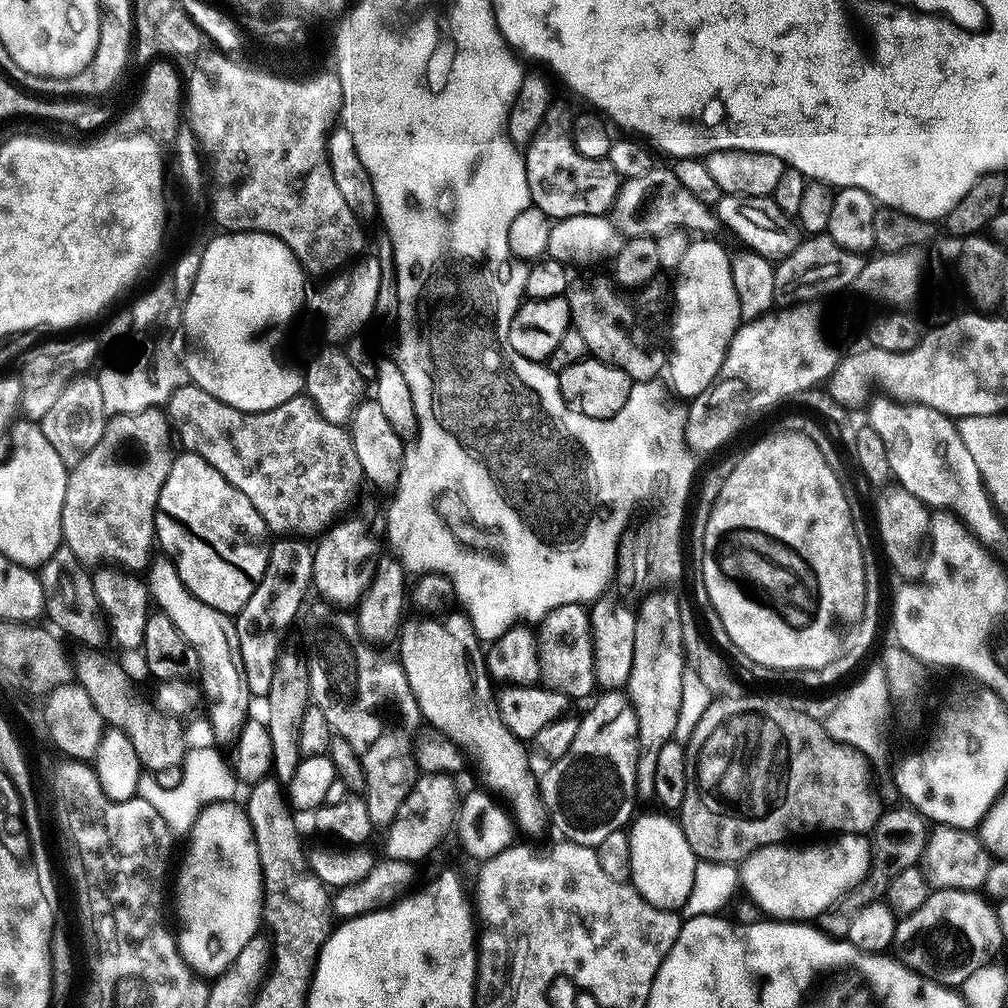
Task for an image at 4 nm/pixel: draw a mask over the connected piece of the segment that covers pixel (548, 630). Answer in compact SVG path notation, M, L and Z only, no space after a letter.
M563 604L549 612L538 624L538 647L540 675L547 687L569 698L588 695L591 697L597 691L592 649L592 618L585 605Z

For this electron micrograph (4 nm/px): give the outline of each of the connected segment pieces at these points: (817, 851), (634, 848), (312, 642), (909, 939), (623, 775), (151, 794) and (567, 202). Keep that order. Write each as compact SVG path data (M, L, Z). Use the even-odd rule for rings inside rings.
M837 835L833 844L808 844L805 848L788 848L787 843L771 844L765 848L752 852L739 865L738 880L742 888L748 892L747 899L757 905L765 917L777 916L780 920L808 920L815 921L816 917L831 908L840 897L851 890L853 884L860 881L861 876L868 873L868 866L872 861L872 846L867 835L846 836Z
M663 811L637 815L627 829L630 842L630 883L636 893L655 908L665 908L668 912L683 909L690 896L690 886L694 884L694 870L698 858L686 842L686 834L680 829L679 819L670 817Z
M319 603L309 610L304 624L303 655L308 666L310 700L326 714L333 733L354 746L365 778L363 797L370 810L370 822L387 826L418 779L414 741L422 732L420 707L399 659L387 656L372 641L365 640L351 611Z
M937 888L929 891L926 902L922 902L918 910L903 917L896 925L896 933L892 939L896 959L928 980L936 980L949 986L963 986L966 978L974 974L974 970L978 970L993 959L992 952L998 951L1003 944L1006 944L1006 937L1002 934L1002 926L996 917L995 907L991 903L988 905L980 895L979 891L967 892L953 888Z
M608 690L600 695L591 701L592 709L580 716L578 734L574 734L570 750L566 750L562 758L551 761L547 765L544 777L541 775L538 780L540 799L544 802L544 810L551 827L553 824L561 832L559 835L570 843L584 844L588 848L595 848L597 844L601 844L609 834L614 834L614 830L629 827L637 811L636 763L642 754L638 738L638 718L627 691Z
M196 748L187 753L182 765L182 771L179 773L180 781L172 784L169 788L163 788L159 784L157 777L152 774L141 775L139 799L150 802L150 806L154 806L154 810L158 810L158 814L162 814L162 818L166 818L166 822L172 827L173 833L183 834L191 833L192 827L196 822L196 817L208 807L209 804L217 802L228 802L233 799L232 796L236 792L237 779L230 771L229 765L215 752L217 749L212 748Z
M558 102L546 110L542 124L533 140L523 149L522 155L531 207L544 211L553 221L572 215L601 215L600 196L592 192L600 180L601 161L582 158L582 154L574 150L572 116Z

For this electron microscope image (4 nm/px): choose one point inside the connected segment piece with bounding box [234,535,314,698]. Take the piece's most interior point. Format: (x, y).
(276, 601)

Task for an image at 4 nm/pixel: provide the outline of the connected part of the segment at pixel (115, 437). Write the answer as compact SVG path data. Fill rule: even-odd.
M159 407L124 412L109 419L104 426L102 438L98 438L98 446L94 446L94 450L90 450L82 462L70 469L66 498L62 502L60 529L64 535L63 543L74 550L84 565L121 564L122 567L129 568L132 571L129 573L132 574L140 574L147 569L154 556L152 548L154 552L158 498L174 459L172 444L174 445L172 425Z

